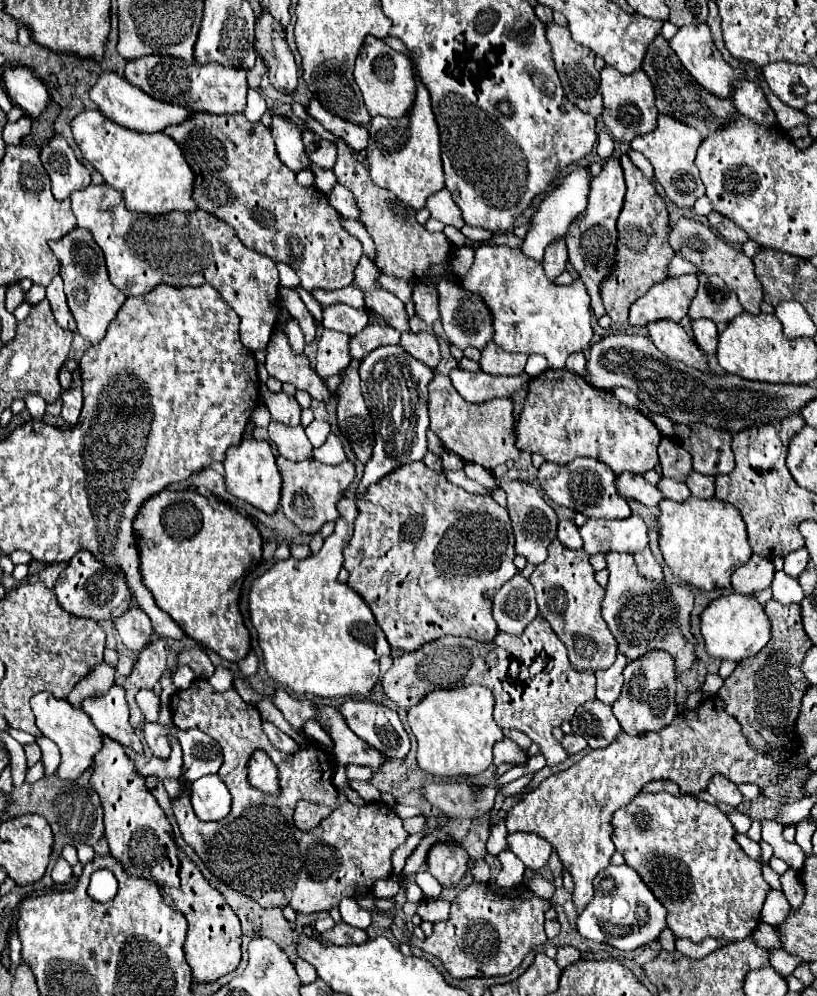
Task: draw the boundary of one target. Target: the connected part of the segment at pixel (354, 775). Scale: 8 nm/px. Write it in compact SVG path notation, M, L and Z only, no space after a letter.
M347 765L347 779L359 779L359 781L369 781L371 769L361 767L361 765Z

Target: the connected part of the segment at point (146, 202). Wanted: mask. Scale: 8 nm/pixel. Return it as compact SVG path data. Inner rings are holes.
M81 111L71 121L73 139L81 155L103 175L105 183L121 191L125 207L149 215L171 211L195 211L193 181L195 173L183 157L181 147L165 133L139 133L117 125L101 111Z

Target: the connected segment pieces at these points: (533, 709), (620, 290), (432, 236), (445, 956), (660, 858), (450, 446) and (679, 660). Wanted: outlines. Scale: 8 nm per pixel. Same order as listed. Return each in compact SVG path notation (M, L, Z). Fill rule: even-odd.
M537 615L521 635L497 633L491 643L453 635L435 639L417 651L403 653L401 657L395 655L389 671L381 675L385 695L401 709L411 709L431 691L463 687L469 683L491 689L495 697L495 723L501 729L519 729L531 737L533 743L541 747L549 767L569 757L561 743L551 735L551 729L571 717L573 733L585 737L591 749L611 745L621 733L611 707L595 699L593 671L575 671L571 667L565 645L541 615Z
M627 155L621 157L621 167L625 171L627 193L625 205L617 219L619 241L615 243L615 269L599 285L605 311L615 323L625 323L629 307L639 297L643 297L651 285L669 277L667 265L675 255L669 245L669 217L665 201L657 195L655 187L649 183L649 179L645 179L645 175L631 163Z
M337 141L337 163L333 167L333 173L341 185L345 185L357 203L359 209L359 221L365 225L369 235L375 241L377 247L377 265L379 271L385 275L395 275L401 279L413 279L425 275L427 267L433 263L445 261L451 241L443 233L429 233L423 225L415 221L415 211L407 209L407 205L399 203L393 193L387 193L385 189L379 189L369 173L367 167L361 161L355 161L351 149L345 145L345 141Z
M471 883L451 901L449 919L435 923L433 935L423 939L419 947L429 955L439 957L455 979L509 975L529 951L547 943L543 931L545 909L547 901L535 897L523 885L503 889L493 883Z
M639 793L629 805L619 807L613 817L611 841L623 855L625 863L639 873L643 883L667 909L667 925L675 937L701 941L703 937L719 937L727 941L743 941L761 923L761 907L771 887L761 875L761 863L749 859L733 839L731 821L715 807L697 797L669 793Z
M435 373L435 379L429 383L429 429L441 439L447 451L453 451L463 461L477 463L483 469L491 471L505 461L515 461L521 451L515 449L515 437L511 433L515 415L511 399L491 399L485 403L467 403L453 389L451 379L447 375Z
M609 553L607 571L609 585L605 587L607 593L601 609L603 619L617 641L617 649L627 657L627 661L635 661L649 651L665 651L673 657L677 675L689 671L695 661L697 647L697 639L691 633L689 621L693 609L693 593L679 583L645 579L639 575L633 557L625 553Z

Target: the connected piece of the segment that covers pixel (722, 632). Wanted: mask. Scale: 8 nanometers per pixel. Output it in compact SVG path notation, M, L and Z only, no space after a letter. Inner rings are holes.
M729 593L709 603L709 607L701 613L701 635L711 657L741 661L757 655L769 643L771 621L765 615L763 605L759 605L753 595Z

